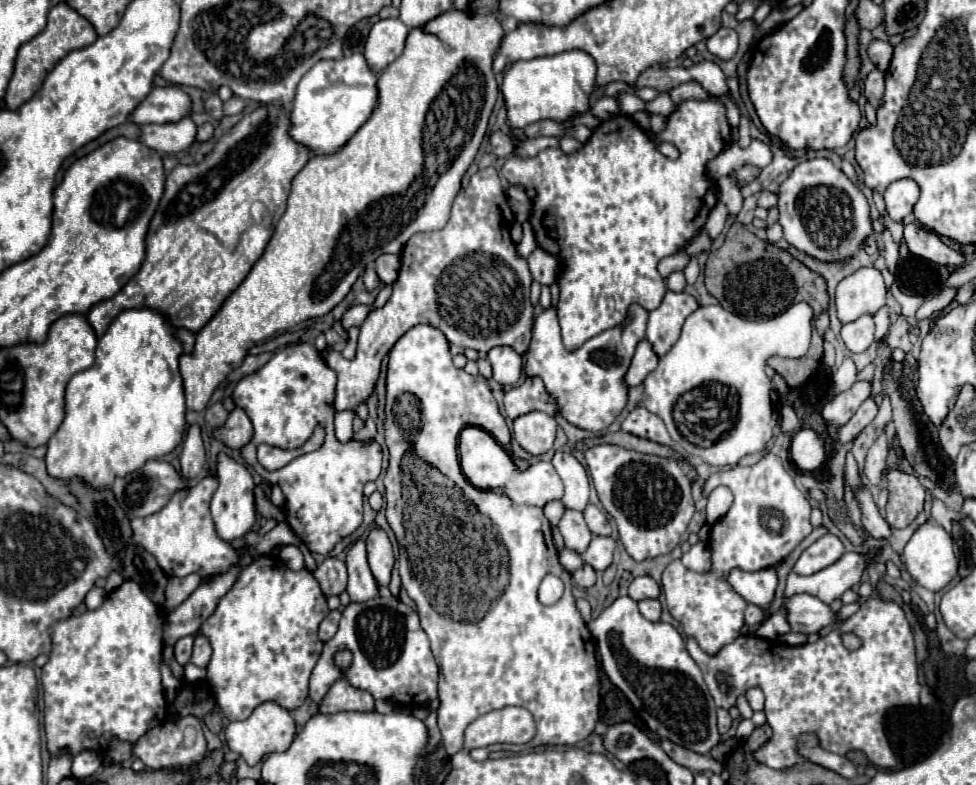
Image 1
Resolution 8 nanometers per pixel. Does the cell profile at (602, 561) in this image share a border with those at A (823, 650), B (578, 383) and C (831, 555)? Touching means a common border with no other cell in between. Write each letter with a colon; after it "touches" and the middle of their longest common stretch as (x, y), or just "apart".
A: apart
B: apart
C: apart

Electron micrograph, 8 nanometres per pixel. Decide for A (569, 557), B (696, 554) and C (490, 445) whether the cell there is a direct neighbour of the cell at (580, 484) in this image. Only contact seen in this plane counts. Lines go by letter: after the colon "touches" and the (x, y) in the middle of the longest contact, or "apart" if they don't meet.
A: apart
B: apart
C: touches (559, 477)

